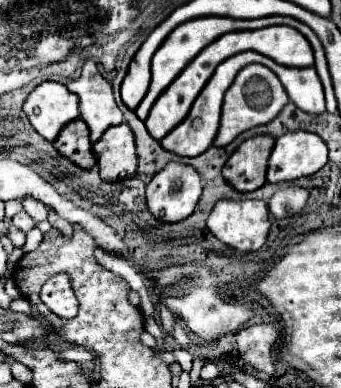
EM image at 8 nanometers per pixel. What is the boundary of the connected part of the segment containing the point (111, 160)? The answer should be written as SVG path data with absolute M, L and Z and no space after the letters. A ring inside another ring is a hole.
M120 124L116 128L108 128L104 136L92 146L100 178L104 182L116 182L124 178L132 178L136 174L136 148L134 136L128 124Z

